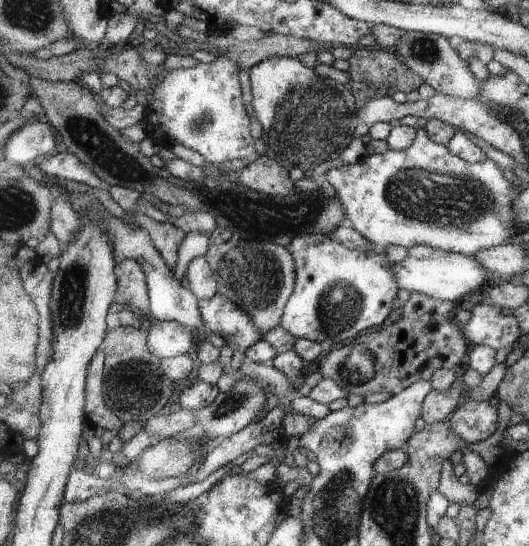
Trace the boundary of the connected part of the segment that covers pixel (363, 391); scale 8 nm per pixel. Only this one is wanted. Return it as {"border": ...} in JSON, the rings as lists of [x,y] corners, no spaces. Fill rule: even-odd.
{"border":[[[411,294],[409,300],[403,304],[406,314],[398,324],[392,324],[386,330],[358,335],[341,348],[324,354],[319,360],[319,372],[323,377],[334,380],[349,394],[365,397],[380,392],[398,395],[422,379],[431,381],[434,374],[442,368],[460,371],[466,366],[471,349],[461,330],[461,324],[452,321],[452,316],[462,306],[462,304],[440,301],[424,294]]]}

